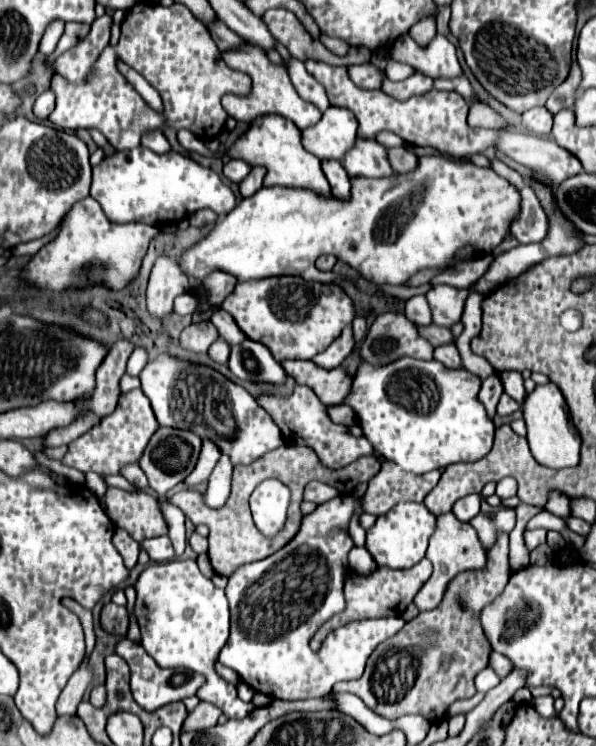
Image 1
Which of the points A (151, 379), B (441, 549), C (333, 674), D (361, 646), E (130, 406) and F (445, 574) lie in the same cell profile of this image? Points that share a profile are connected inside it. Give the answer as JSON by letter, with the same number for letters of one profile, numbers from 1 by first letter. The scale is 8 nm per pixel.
{"A":1,"B":2,"C":3,"D":3,"E":4,"F":2}

